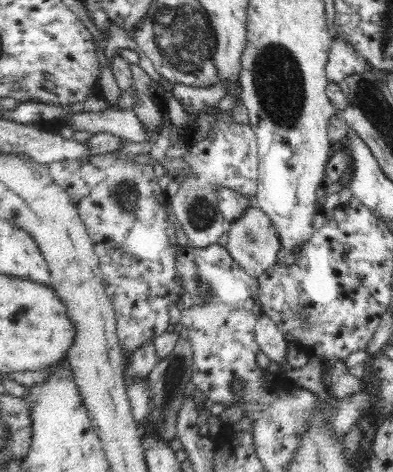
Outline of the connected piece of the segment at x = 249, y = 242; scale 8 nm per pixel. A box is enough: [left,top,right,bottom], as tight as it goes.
[226,205,281,278]

